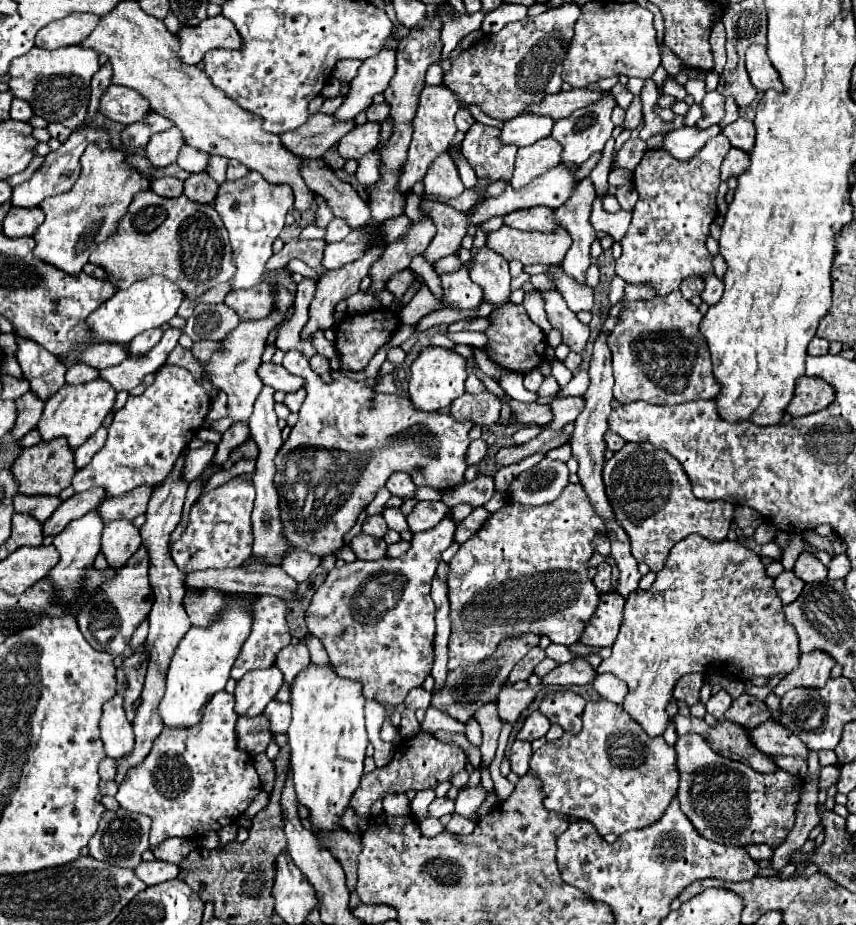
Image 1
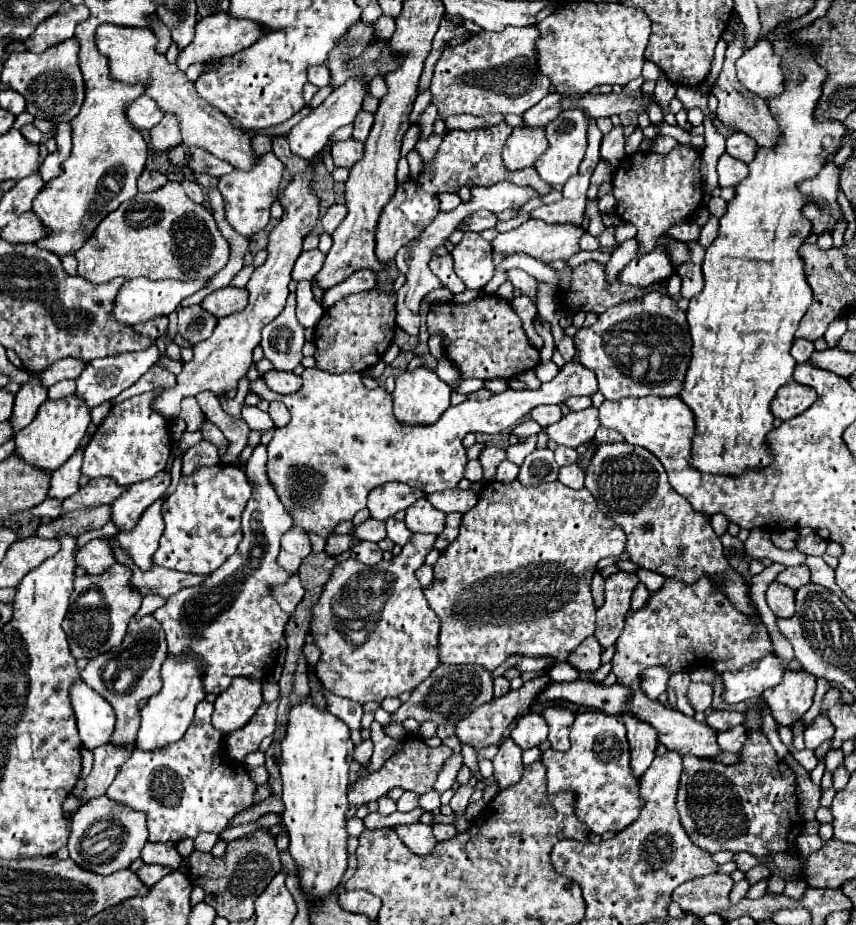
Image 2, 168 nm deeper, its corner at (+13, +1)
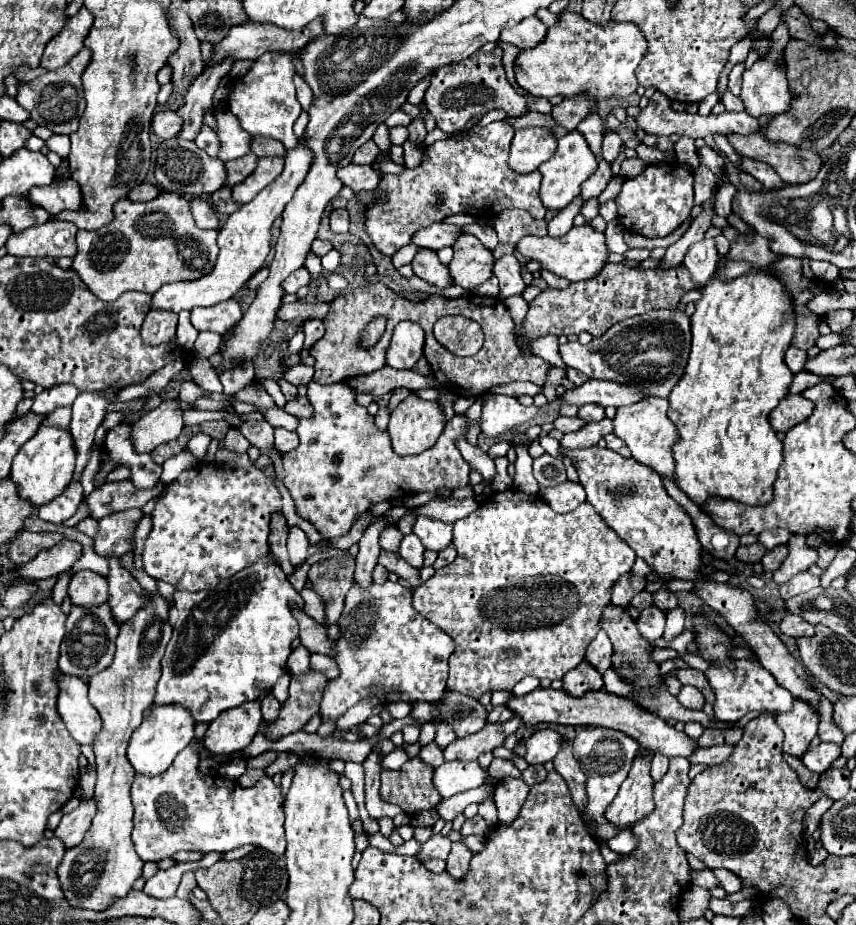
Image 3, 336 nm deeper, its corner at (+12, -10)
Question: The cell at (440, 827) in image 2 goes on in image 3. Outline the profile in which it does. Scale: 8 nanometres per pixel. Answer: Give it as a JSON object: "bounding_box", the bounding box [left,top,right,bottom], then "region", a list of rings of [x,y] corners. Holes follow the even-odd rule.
{"bounding_box":[415,834,451,862],"region":[[[437,834],[437,836],[431,836],[425,844],[421,844],[419,852],[415,854],[415,858],[419,862],[425,862],[425,860],[431,860],[431,858],[441,858],[441,860],[447,860],[447,854],[451,850],[451,840]]]}

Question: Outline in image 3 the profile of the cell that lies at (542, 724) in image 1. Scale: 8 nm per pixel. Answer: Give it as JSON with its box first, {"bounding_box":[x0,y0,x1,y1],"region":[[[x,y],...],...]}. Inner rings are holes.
{"bounding_box":[525,728,563,764],"region":[[[549,728],[537,730],[529,740],[525,740],[525,746],[527,746],[525,760],[529,764],[545,764],[557,756],[557,752],[561,750],[561,744],[563,744],[561,734]]]}

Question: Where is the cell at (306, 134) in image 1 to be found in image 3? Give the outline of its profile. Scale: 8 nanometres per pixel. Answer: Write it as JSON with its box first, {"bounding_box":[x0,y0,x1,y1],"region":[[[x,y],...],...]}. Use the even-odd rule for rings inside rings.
{"bounding_box":[225,154,257,188],"region":[[[245,154],[237,160],[231,160],[231,162],[225,162],[225,172],[227,172],[227,178],[225,178],[225,184],[227,188],[233,188],[237,184],[241,184],[253,170],[255,170],[255,162],[257,158],[253,154]]]}

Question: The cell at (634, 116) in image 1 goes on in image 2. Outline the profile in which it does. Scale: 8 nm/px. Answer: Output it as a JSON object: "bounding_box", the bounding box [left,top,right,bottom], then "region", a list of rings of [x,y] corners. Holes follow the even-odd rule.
{"bounding_box":[600,125,624,167],"region":[[[622,125],[614,127],[610,133],[604,135],[600,155],[602,155],[602,159],[610,161],[614,167],[618,163],[622,163],[622,159],[624,159],[624,127]]]}

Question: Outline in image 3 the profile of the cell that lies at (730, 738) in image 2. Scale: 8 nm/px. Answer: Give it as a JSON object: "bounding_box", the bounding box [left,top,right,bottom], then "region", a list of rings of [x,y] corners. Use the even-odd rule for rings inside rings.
{"bounding_box":[691,746,731,766],"region":[[[715,746],[715,748],[699,748],[691,754],[691,764],[705,764],[715,766],[717,762],[723,762],[731,754],[731,746]]]}

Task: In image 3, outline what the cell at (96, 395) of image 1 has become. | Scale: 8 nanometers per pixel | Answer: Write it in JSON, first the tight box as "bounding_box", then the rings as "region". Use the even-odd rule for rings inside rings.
{"bounding_box":[11,426,75,506],"region":[[[39,426],[37,434],[23,444],[17,452],[11,468],[11,480],[17,484],[19,496],[33,504],[43,506],[63,494],[71,482],[71,470],[75,468],[75,446],[71,444],[71,434],[55,426]]]}

